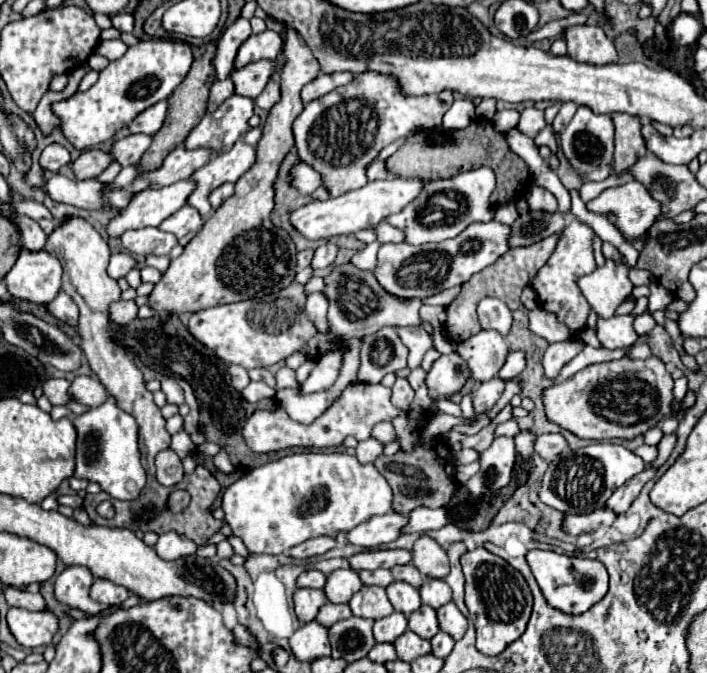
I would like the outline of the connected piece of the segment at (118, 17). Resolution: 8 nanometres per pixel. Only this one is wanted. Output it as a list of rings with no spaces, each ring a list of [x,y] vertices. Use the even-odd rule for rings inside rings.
[[[124,12],[124,14],[114,14],[114,16],[112,16],[112,26],[118,28],[120,32],[132,32],[132,28],[134,28],[134,18],[132,18],[132,14],[128,14],[128,12]]]

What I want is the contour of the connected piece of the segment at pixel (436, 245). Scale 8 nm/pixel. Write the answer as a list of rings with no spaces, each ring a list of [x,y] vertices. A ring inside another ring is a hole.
[[[490,220],[490,222],[474,222],[460,236],[444,242],[428,242],[422,246],[414,246],[408,242],[402,244],[382,244],[378,250],[378,266],[374,270],[380,286],[400,298],[400,300],[424,300],[428,296],[440,294],[446,288],[464,284],[472,274],[484,270],[492,262],[496,262],[504,252],[510,250],[510,226]]]

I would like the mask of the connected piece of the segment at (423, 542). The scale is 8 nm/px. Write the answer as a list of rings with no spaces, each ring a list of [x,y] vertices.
[[[422,534],[412,548],[412,564],[424,574],[432,578],[444,578],[450,570],[446,550],[432,540],[430,536]]]

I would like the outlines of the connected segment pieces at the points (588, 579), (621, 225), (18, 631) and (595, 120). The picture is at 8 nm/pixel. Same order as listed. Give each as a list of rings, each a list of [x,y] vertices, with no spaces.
[[[530,550],[526,554],[526,560],[548,604],[562,612],[582,614],[588,608],[592,608],[598,600],[602,600],[608,592],[608,572],[604,564],[598,560],[556,554],[552,550]]]
[[[628,182],[618,188],[606,188],[586,206],[596,214],[614,212],[616,226],[626,238],[640,238],[662,214],[660,202],[652,198],[650,190],[642,182]]]
[[[10,608],[8,610],[8,626],[18,644],[24,648],[38,648],[38,646],[48,646],[58,632],[58,616],[50,610],[20,610],[20,608]]]
[[[580,106],[574,114],[572,122],[560,134],[560,146],[570,162],[572,170],[584,182],[600,182],[606,180],[612,172],[612,156],[614,156],[614,122],[608,114],[592,114],[586,106]]]

